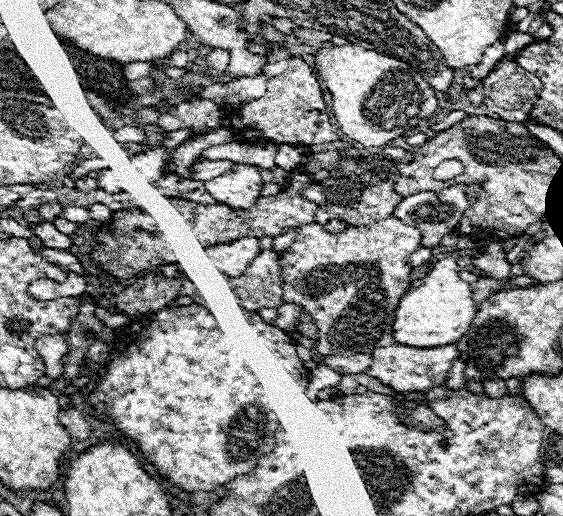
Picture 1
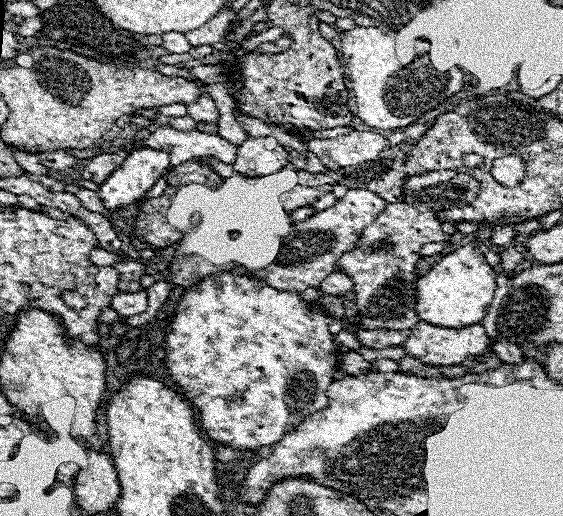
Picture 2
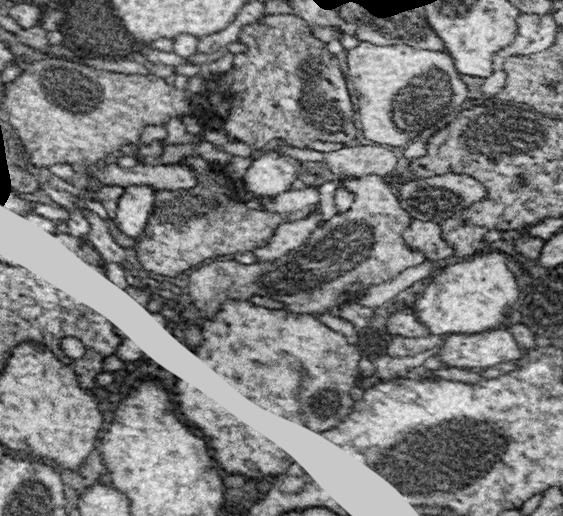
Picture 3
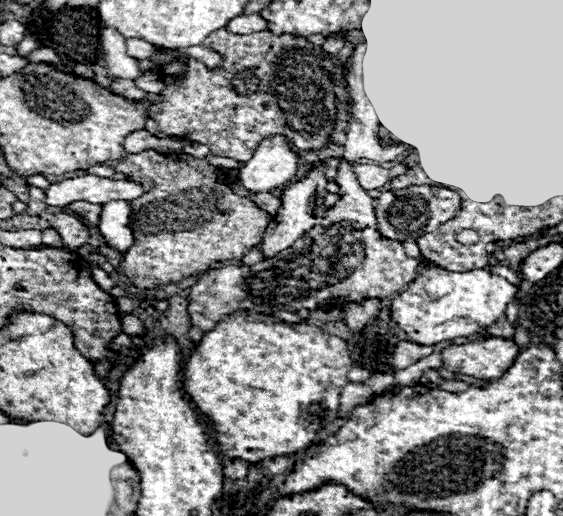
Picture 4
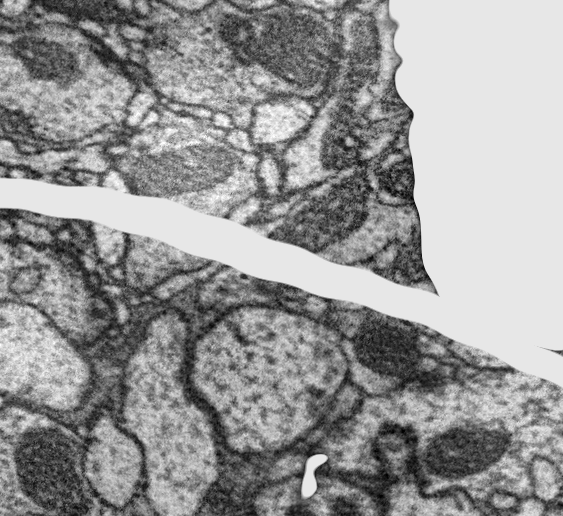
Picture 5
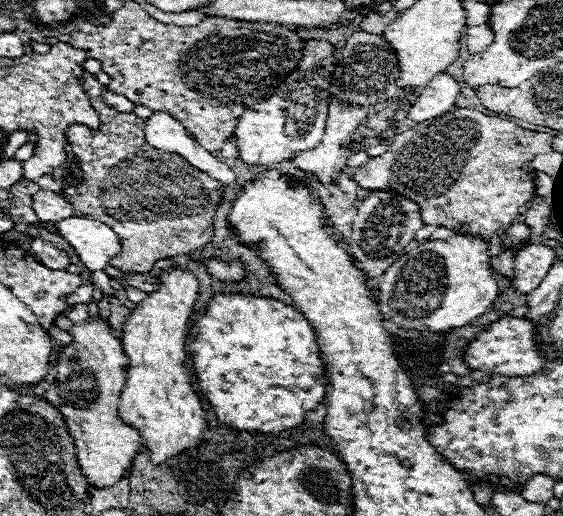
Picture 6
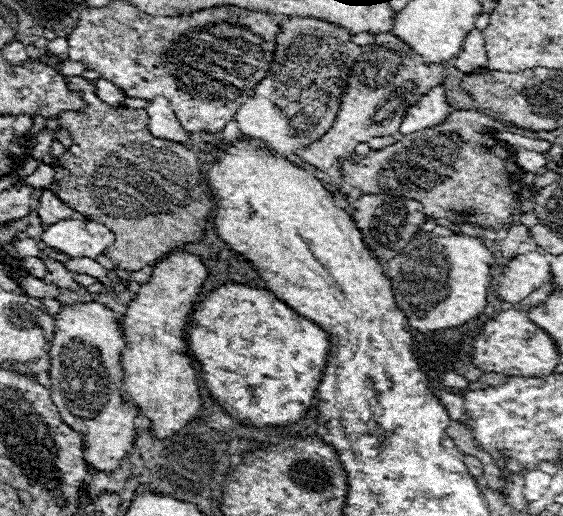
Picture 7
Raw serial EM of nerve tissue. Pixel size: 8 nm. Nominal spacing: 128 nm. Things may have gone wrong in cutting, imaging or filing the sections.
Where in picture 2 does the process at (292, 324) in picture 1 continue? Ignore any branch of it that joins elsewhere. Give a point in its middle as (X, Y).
(338, 284)

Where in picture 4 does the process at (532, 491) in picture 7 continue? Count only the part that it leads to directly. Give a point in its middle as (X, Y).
(542, 507)

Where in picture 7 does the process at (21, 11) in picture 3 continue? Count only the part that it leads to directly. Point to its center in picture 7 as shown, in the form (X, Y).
(15, 53)

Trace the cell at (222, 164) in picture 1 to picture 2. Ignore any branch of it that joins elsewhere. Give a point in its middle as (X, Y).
(181, 145)

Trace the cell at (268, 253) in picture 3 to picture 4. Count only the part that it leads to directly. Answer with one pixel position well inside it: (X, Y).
(303, 207)

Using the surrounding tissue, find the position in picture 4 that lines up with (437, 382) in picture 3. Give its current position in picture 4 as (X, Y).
(427, 395)

